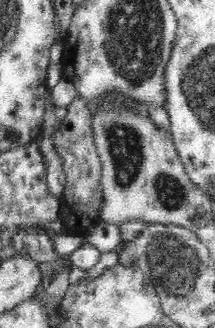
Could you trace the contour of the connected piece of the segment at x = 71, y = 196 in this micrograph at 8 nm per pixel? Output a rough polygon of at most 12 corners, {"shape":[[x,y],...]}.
{"shape":[[84,98],[67,107],[53,149],[65,171],[59,220],[87,236],[102,222],[99,153]]}

